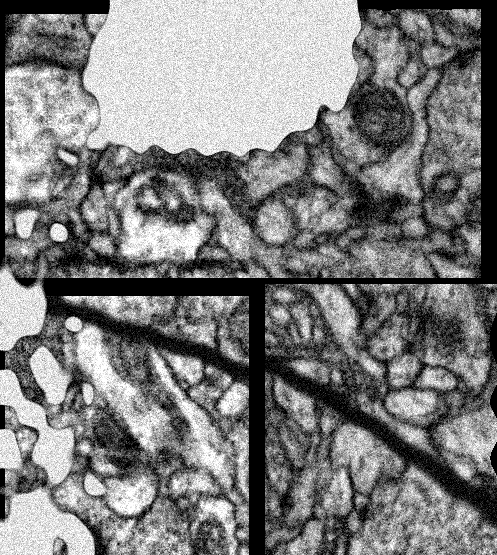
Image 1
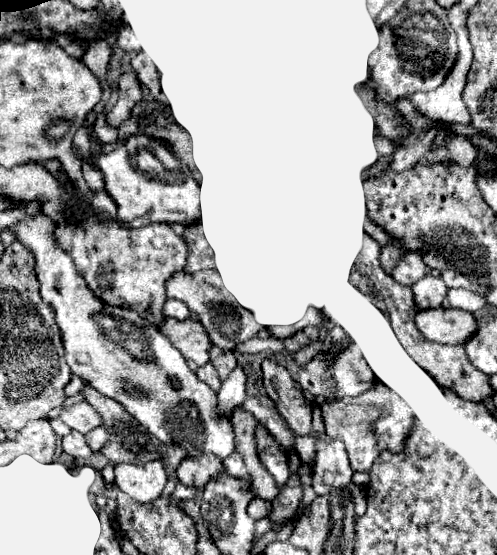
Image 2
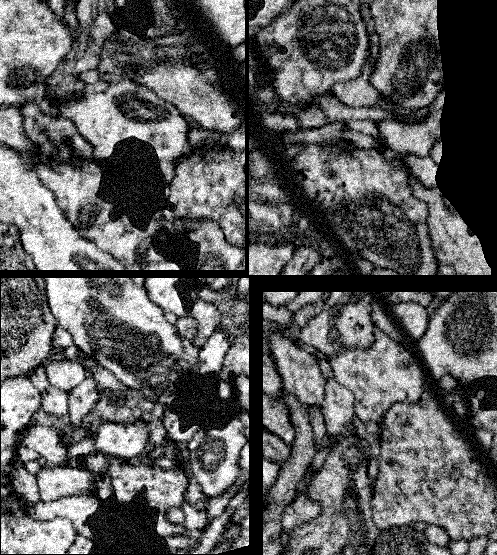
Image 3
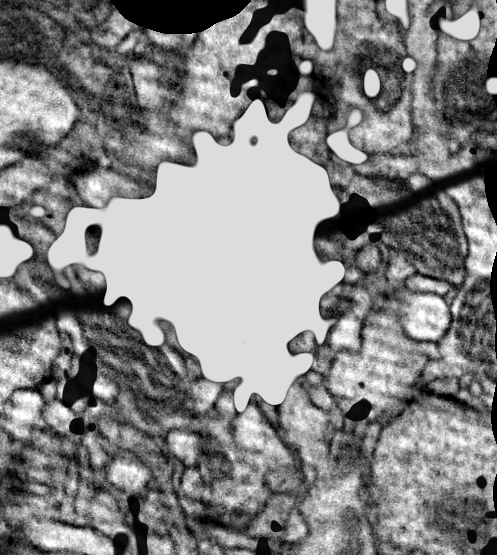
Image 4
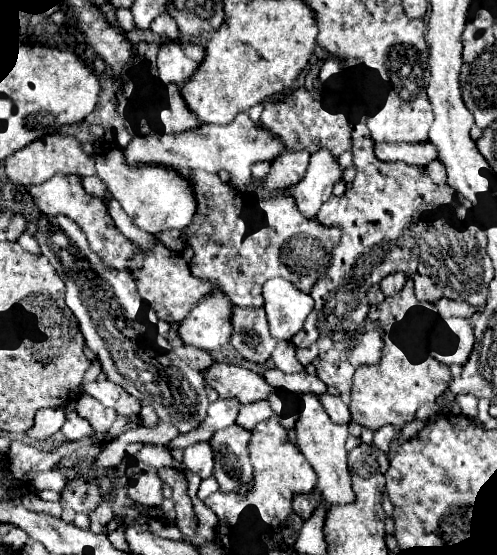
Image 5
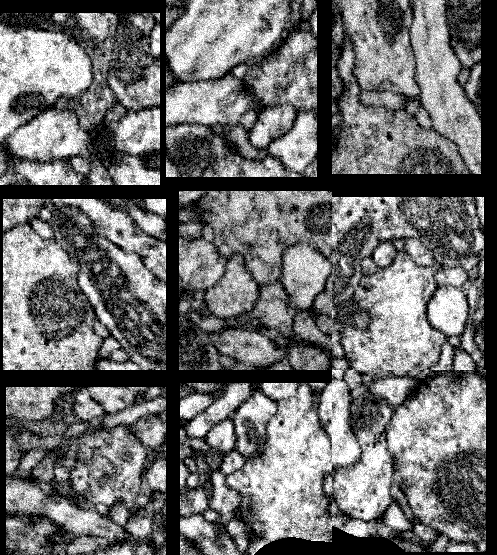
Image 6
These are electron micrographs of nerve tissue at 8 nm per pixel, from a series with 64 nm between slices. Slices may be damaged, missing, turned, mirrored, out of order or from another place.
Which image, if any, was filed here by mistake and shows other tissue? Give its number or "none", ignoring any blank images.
none

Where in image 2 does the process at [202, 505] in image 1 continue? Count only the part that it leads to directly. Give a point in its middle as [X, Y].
[224, 504]

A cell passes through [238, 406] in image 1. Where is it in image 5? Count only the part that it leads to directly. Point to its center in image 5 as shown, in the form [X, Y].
[221, 414]

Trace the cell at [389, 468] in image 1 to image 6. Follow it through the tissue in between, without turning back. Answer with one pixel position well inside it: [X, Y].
[398, 346]

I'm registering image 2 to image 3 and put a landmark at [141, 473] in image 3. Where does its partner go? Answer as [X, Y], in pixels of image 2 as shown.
[154, 521]

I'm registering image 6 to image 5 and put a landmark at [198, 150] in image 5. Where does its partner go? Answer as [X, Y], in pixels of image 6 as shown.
[186, 106]

